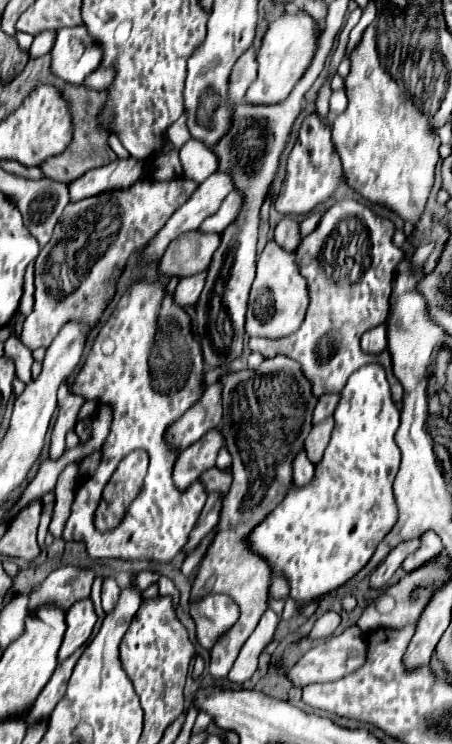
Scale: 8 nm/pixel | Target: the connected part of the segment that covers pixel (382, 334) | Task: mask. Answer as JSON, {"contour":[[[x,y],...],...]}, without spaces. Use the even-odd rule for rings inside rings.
{"contour":[[[378,325],[362,335],[362,351],[364,353],[382,353],[386,349],[386,327]]]}

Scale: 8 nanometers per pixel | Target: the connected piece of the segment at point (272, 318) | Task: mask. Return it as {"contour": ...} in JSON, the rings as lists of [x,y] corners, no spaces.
{"contour":[[[268,241],[266,249],[258,259],[256,279],[250,291],[248,313],[246,313],[246,335],[278,339],[294,333],[304,321],[308,303],[310,303],[308,283],[298,269],[296,255],[278,247],[276,241]]]}

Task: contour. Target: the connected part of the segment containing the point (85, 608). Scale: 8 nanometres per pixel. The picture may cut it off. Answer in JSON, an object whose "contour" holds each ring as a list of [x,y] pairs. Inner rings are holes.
{"contour":[[[92,599],[76,601],[66,611],[68,629],[64,633],[64,641],[62,641],[62,647],[60,647],[60,653],[58,653],[58,663],[62,663],[66,657],[70,657],[78,647],[82,647],[88,641],[96,621],[98,621],[98,617],[96,617]]]}

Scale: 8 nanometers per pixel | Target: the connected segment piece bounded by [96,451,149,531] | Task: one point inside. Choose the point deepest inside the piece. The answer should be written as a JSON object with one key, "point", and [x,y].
{"point":[121,490]}

